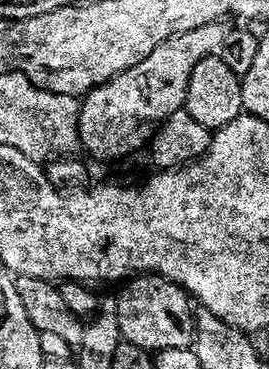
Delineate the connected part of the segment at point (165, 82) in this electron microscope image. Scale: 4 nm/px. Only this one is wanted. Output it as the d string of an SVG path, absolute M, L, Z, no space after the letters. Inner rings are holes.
M222 20L205 23L201 27L193 27L193 31L185 31L181 35L165 39L165 43L153 47L153 51L149 51L149 55L145 55L141 63L121 71L115 77L110 77L105 84L96 85L82 94L77 105L77 138L82 152L87 152L88 158L96 157L99 161L115 161L118 157L127 157L130 153L137 152L142 145L144 148L159 124L169 115L173 115L173 111L184 108L189 75L193 75L193 67L197 67L201 59L218 54L221 43L225 43L228 26L223 24Z

